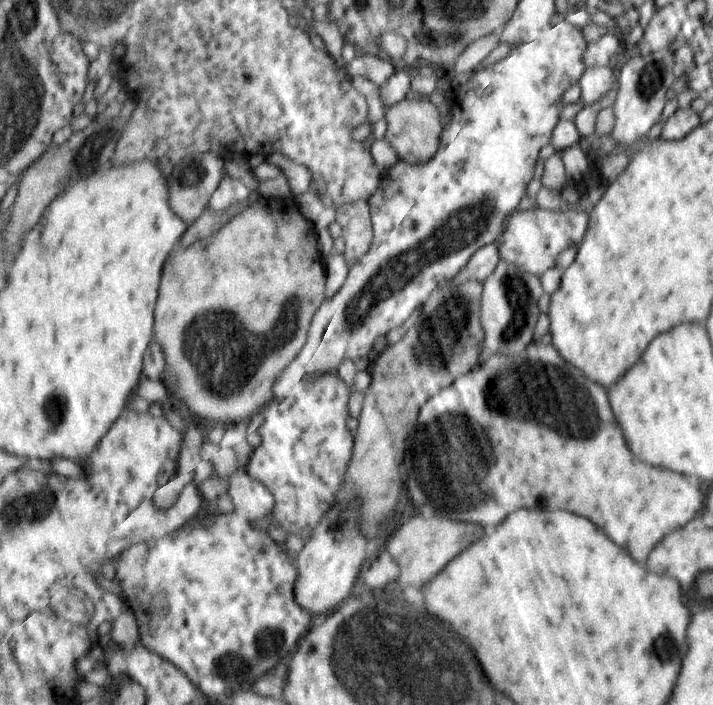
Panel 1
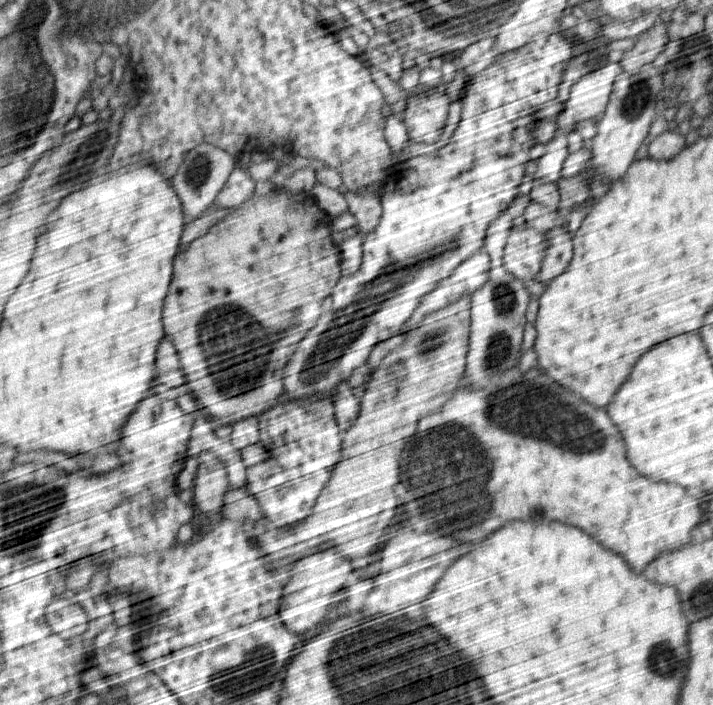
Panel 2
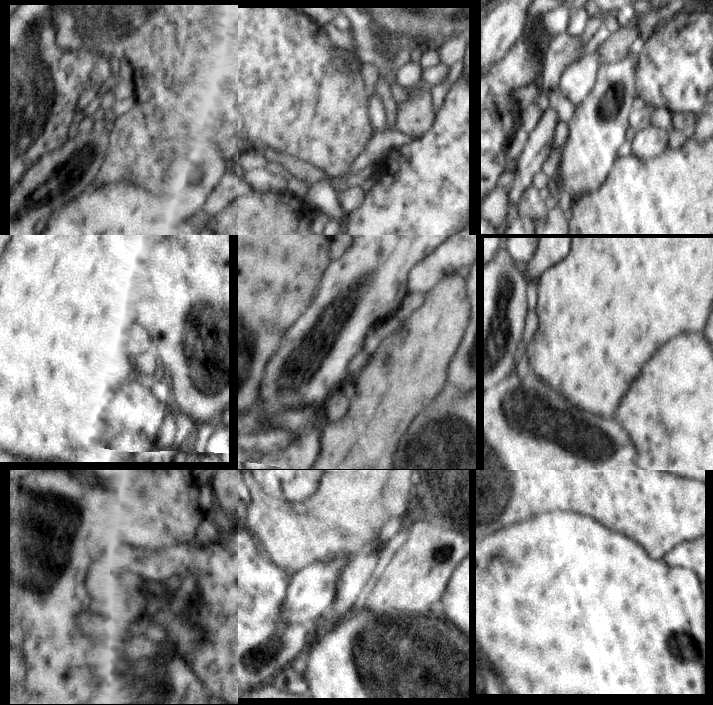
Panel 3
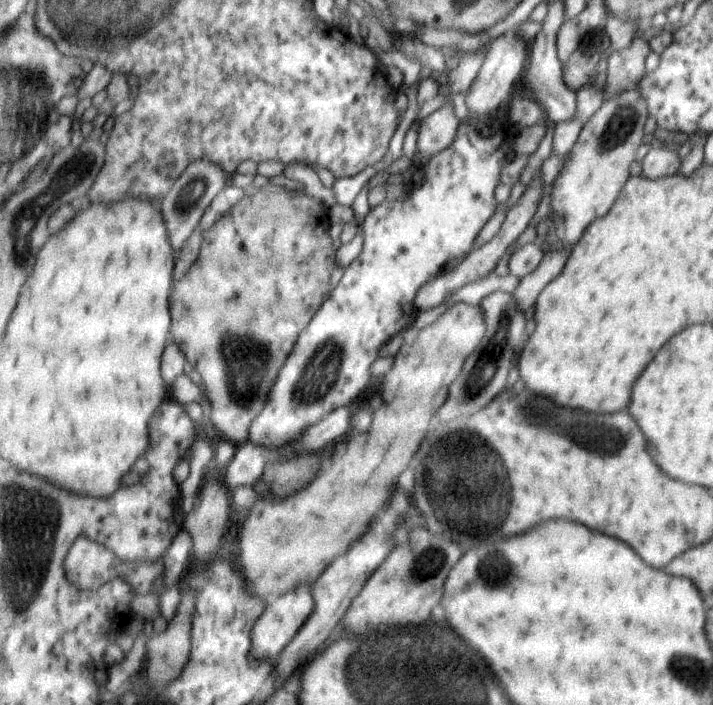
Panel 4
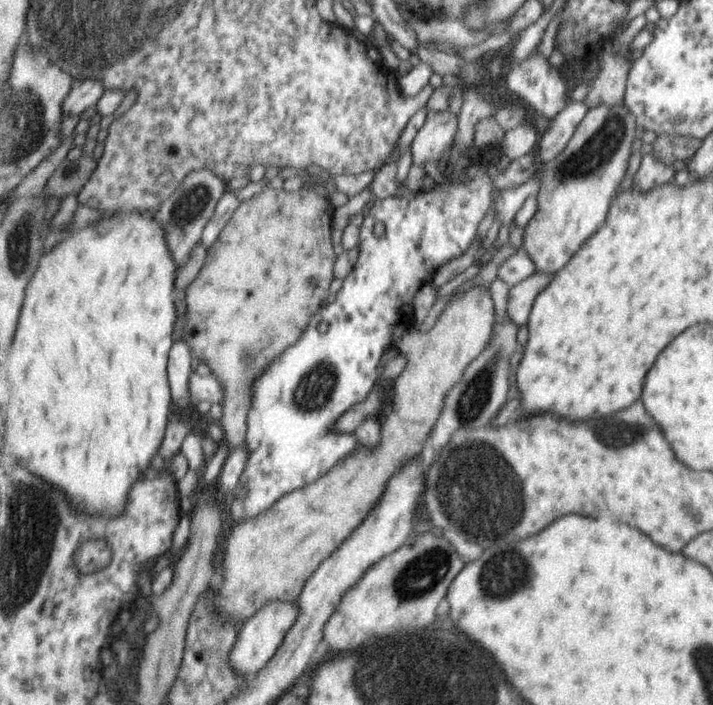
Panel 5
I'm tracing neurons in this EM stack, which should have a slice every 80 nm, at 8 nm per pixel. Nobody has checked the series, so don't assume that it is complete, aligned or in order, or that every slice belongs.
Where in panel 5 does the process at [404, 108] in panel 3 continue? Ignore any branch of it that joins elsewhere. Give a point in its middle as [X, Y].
[438, 134]

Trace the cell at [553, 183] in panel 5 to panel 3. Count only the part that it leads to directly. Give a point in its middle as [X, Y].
[587, 160]

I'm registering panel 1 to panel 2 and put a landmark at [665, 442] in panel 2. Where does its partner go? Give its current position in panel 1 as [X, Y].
[676, 430]

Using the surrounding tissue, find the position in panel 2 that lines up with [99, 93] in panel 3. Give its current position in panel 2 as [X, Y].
[100, 92]

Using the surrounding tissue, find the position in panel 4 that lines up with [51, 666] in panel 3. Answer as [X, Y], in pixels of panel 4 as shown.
[29, 657]

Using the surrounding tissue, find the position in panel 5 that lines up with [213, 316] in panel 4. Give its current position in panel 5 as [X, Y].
[218, 315]

